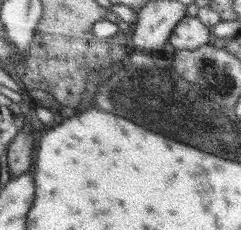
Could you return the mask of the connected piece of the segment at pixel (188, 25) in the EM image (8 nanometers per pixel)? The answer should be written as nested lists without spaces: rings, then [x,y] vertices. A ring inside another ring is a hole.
[[[185,17],[175,26],[169,43],[175,50],[196,50],[210,43],[210,39],[213,38],[210,30],[211,28],[205,26],[197,17]]]

